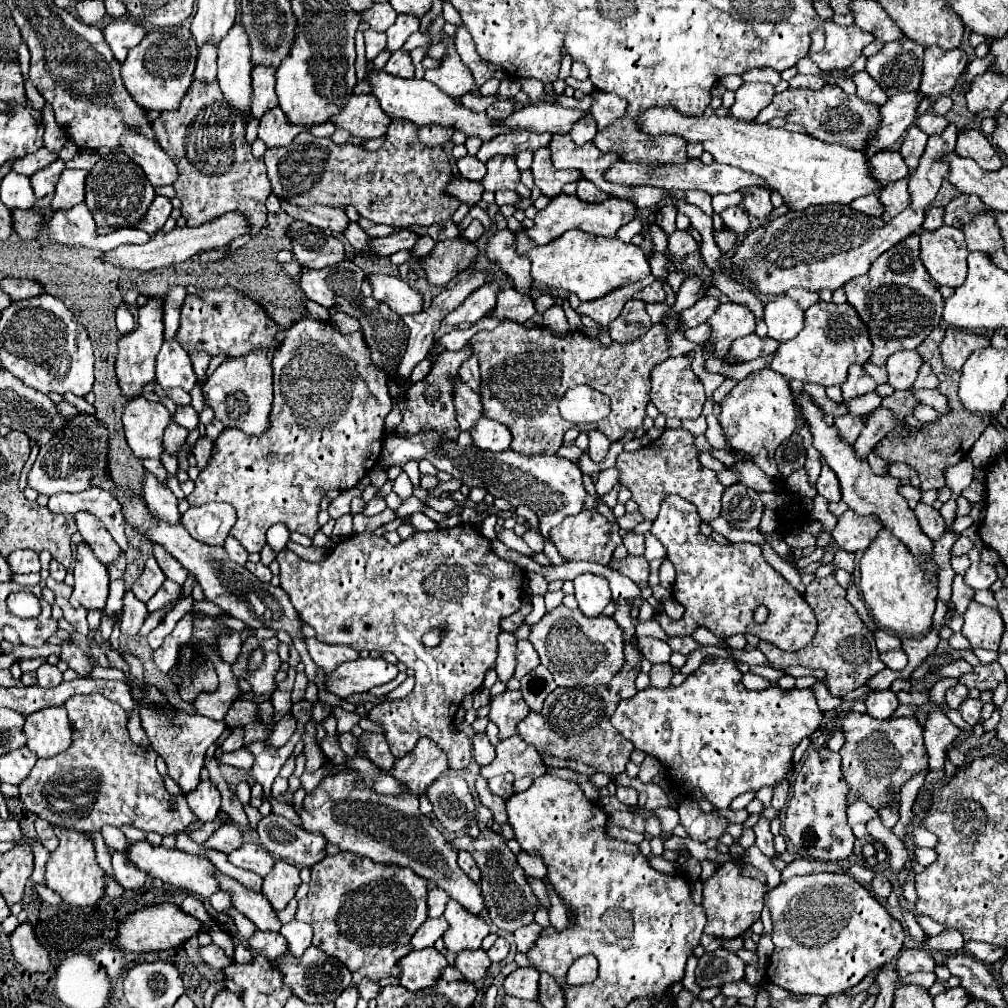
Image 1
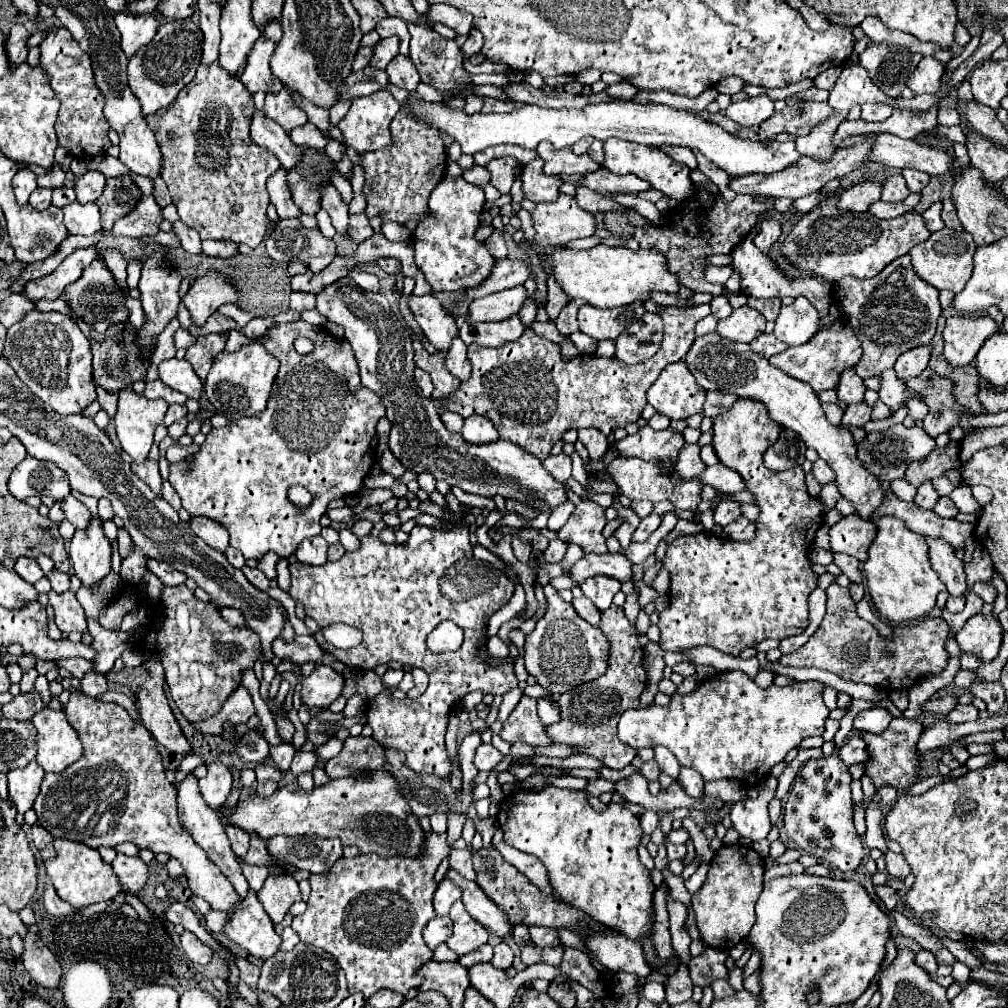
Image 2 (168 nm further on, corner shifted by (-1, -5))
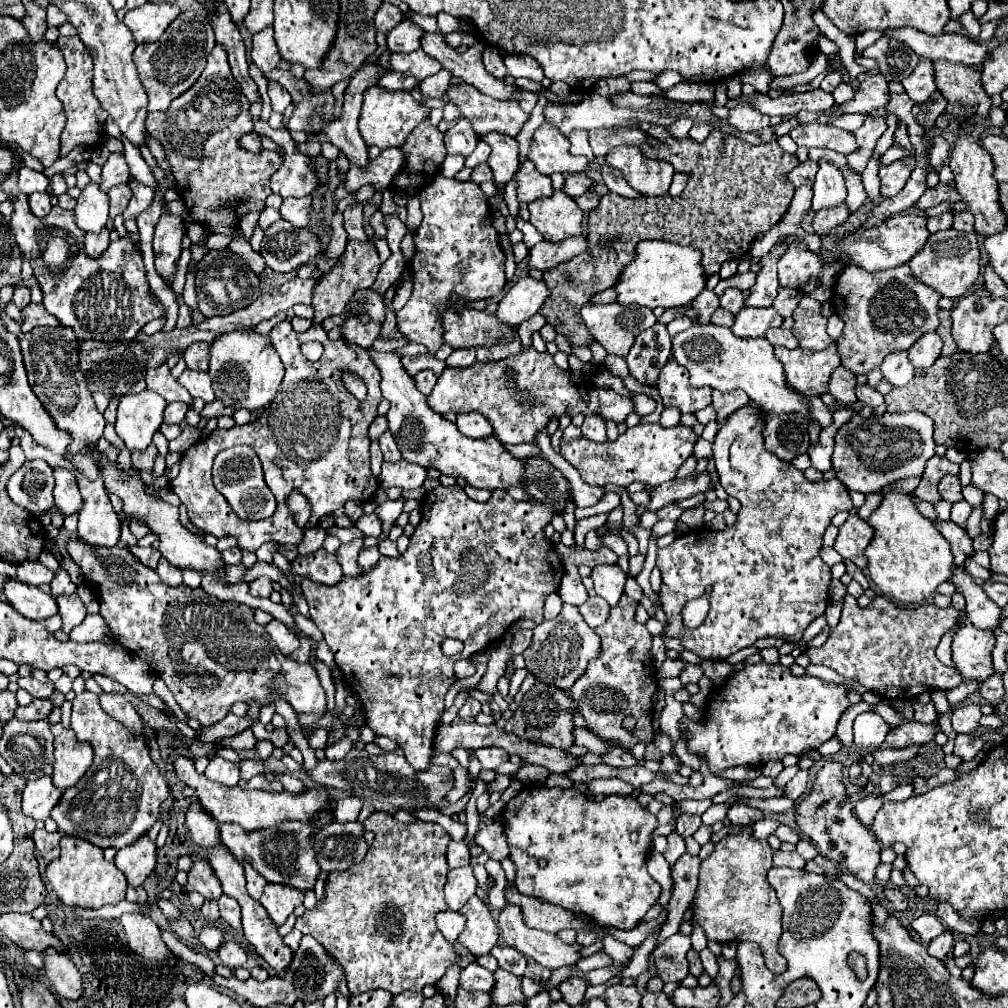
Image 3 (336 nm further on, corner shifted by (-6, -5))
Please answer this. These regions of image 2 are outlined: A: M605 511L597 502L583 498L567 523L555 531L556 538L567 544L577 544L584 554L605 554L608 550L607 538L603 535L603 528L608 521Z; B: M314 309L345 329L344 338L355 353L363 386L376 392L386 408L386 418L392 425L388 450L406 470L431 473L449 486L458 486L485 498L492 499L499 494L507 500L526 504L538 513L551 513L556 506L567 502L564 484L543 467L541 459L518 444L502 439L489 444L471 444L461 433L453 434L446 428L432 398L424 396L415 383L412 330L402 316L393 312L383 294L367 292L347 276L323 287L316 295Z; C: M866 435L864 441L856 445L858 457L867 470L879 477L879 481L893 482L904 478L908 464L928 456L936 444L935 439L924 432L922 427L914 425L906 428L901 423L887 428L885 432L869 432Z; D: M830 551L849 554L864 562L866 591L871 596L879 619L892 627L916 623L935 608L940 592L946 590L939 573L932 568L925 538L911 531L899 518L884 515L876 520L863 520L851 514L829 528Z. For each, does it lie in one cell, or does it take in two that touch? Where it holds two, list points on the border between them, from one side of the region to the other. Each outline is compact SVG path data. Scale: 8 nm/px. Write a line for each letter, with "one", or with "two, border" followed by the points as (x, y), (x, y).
A: one
B: one
C: one
D: two, border (875, 520), (876, 535), (868, 546), (867, 557), (864, 562)

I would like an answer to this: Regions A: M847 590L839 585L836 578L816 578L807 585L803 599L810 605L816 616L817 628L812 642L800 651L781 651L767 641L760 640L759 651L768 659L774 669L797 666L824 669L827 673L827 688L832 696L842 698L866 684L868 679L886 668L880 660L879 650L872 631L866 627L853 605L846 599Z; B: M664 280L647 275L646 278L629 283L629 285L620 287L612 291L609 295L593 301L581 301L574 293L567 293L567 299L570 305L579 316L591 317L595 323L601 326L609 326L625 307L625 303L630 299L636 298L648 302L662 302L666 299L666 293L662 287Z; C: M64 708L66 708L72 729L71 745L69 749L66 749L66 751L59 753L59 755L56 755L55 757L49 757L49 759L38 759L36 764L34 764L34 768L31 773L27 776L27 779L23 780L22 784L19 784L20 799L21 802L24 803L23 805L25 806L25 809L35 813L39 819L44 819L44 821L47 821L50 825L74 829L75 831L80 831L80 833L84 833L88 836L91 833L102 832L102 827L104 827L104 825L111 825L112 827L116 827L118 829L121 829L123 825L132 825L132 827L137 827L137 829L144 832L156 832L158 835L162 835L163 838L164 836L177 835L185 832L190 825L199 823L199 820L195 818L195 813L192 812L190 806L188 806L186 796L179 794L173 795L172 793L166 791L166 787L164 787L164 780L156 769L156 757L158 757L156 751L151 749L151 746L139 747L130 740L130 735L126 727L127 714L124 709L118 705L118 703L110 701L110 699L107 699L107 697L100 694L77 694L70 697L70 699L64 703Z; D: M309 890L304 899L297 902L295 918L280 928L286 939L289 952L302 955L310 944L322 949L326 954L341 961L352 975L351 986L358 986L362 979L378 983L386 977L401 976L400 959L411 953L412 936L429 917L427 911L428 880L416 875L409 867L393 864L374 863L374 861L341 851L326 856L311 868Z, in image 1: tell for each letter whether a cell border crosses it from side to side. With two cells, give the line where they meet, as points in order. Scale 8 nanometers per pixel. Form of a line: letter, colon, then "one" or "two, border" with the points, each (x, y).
A: one
B: two, border (661, 283), (654, 280), (639, 290), (633, 297)
C: one
D: two, border (295, 918), (305, 922), (310, 927), (312, 943)

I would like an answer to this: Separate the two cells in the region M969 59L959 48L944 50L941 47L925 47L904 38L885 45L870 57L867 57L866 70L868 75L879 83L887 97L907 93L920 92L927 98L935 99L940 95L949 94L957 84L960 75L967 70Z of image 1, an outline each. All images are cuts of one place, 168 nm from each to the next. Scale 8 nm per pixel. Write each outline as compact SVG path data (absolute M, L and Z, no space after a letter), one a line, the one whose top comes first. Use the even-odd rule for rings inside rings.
M908 38L885 43L878 53L867 57L865 71L879 83L889 98L901 93L917 92L922 76L924 50L923 45Z
M937 46L925 47L917 92L930 99L949 94L960 75L967 70L968 61L966 53L959 48L944 50Z

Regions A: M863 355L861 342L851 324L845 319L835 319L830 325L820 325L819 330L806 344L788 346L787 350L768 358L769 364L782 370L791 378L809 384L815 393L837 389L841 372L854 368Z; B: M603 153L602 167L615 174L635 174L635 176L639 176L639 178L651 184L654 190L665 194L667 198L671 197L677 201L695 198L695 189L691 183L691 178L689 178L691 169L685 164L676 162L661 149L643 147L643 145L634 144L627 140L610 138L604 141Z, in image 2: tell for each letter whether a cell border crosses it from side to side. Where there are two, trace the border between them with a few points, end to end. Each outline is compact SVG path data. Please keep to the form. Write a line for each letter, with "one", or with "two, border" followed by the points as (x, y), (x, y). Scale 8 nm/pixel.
A: one
B: one

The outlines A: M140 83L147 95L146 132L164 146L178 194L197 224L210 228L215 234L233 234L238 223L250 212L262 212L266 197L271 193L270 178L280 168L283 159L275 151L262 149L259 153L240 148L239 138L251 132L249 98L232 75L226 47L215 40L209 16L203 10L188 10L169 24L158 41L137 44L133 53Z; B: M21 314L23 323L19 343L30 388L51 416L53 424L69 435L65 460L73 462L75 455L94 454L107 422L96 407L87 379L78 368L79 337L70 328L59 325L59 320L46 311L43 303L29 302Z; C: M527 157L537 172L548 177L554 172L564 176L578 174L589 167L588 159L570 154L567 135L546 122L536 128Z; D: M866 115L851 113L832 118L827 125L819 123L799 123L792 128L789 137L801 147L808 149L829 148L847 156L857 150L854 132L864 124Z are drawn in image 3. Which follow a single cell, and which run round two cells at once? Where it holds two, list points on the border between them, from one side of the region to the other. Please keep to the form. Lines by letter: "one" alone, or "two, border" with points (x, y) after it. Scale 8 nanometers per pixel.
A: two, border (216, 42), (207, 55), (206, 63), (195, 81), (166, 108), (147, 113)
B: two, border (59, 325), (36, 326), (29, 331), (21, 333)
C: one
D: two, border (827, 124), (840, 128), (853, 133)

